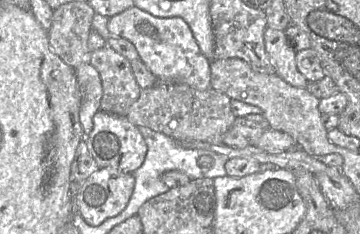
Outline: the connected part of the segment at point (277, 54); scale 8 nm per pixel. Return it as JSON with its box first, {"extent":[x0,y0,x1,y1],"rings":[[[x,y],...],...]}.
{"extent":[264,26,309,88],"rings":[[[267,26],[264,42],[275,73],[292,86],[307,88],[309,81],[297,68],[296,52],[289,46],[285,32]]]}

